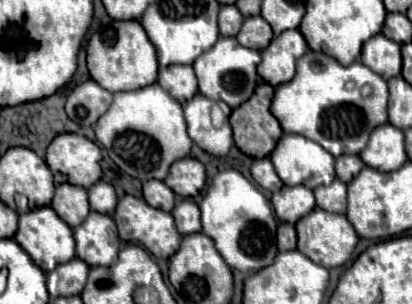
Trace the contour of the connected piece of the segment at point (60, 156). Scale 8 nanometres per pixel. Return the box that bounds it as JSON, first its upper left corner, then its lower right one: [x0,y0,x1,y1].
[46,133,102,187]

